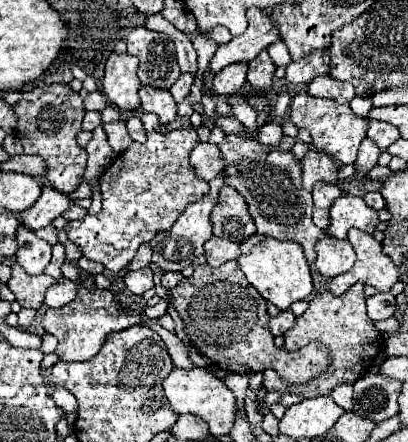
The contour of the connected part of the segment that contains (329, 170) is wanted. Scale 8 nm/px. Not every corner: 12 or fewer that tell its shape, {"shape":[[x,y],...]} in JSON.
{"shape":[[316,149],[302,159],[304,189],[338,183],[338,163]]}

